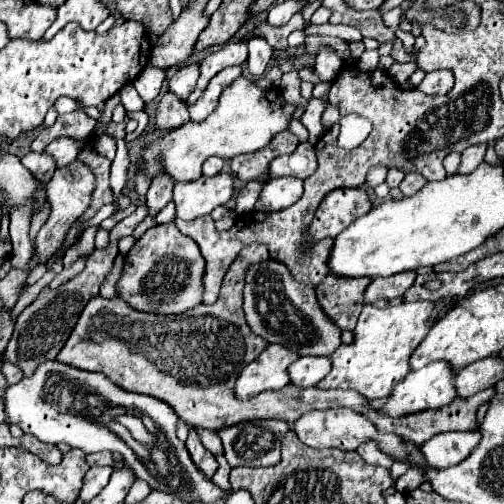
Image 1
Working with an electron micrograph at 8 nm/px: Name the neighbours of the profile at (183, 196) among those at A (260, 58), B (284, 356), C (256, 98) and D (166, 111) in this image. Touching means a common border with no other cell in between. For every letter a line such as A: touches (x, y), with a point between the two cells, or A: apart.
A: apart
B: apart
C: touches (189, 181)
D: apart

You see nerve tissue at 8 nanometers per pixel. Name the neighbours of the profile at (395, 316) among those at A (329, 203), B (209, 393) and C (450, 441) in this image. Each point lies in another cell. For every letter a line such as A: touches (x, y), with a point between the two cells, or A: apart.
A: apart
B: touches (346, 389)
C: apart

